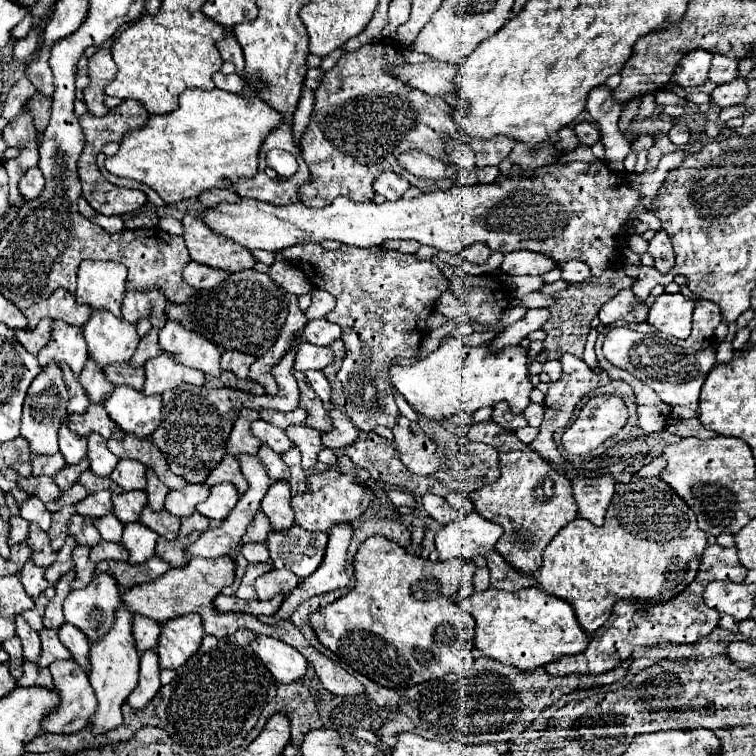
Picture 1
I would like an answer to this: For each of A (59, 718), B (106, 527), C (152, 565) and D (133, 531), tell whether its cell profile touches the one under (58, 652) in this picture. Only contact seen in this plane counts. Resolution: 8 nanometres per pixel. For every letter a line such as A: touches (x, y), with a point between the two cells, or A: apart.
A: touches (58, 660)
B: apart
C: apart
D: apart

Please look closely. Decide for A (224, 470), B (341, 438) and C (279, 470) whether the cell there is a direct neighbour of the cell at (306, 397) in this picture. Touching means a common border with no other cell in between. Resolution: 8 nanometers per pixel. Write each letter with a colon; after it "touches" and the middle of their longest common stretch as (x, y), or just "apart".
A: apart
B: touches (331, 423)
C: apart

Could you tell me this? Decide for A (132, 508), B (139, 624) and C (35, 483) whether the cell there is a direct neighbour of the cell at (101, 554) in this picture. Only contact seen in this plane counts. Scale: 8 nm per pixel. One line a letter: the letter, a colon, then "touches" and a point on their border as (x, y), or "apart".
A: apart
B: apart
C: apart

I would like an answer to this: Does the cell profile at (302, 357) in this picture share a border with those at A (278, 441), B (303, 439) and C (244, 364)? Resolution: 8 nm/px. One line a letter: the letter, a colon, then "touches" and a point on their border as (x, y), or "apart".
A: apart
B: apart
C: apart

